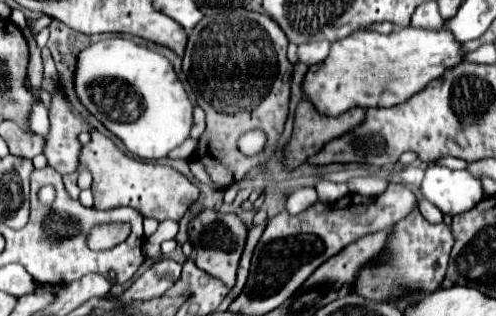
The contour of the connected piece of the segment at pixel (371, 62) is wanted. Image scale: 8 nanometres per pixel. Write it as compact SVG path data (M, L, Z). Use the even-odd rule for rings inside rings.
M444 25L442 29L416 29L416 27L398 27L390 35L376 31L356 31L336 43L324 63L316 63L308 69L302 89L312 103L318 103L324 115L340 115L352 107L394 107L408 101L412 95L420 93L430 81L442 77L448 69L464 61L462 43L456 41L452 31Z

